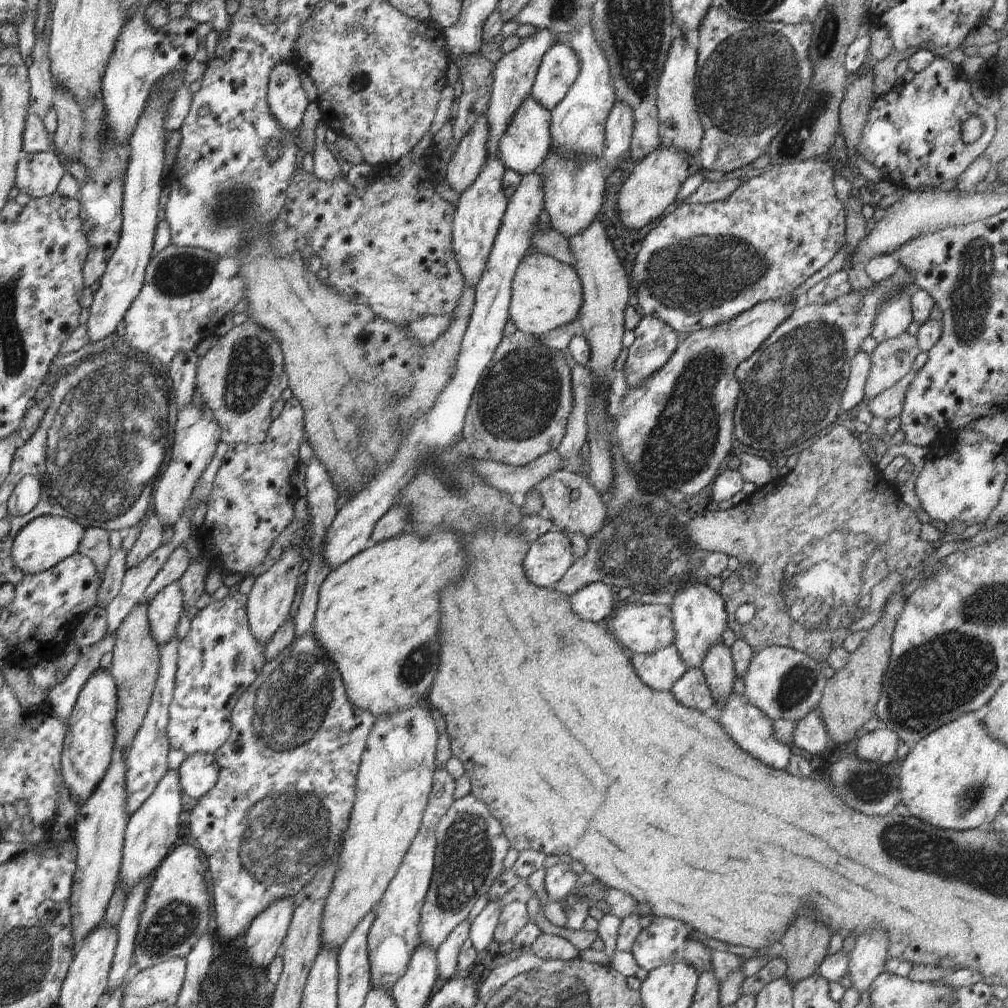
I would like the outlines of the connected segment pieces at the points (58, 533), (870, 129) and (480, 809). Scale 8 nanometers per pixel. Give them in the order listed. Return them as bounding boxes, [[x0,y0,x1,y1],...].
[[11,516,85,575],[856,57,996,189],[420,795,509,950]]

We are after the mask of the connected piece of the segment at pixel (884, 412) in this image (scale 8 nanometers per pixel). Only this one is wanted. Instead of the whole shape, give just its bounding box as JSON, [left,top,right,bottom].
[868,370,916,420]

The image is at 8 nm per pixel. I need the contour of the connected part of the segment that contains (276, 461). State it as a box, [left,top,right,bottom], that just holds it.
[177,398,304,606]

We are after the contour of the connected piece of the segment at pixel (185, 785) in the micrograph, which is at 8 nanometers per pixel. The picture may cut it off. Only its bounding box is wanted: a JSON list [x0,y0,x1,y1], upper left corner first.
[177,752,219,800]

